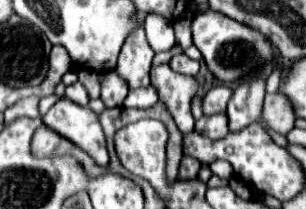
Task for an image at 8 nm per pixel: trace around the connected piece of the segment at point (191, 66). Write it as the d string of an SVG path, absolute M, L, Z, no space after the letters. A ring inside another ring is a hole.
M182 53L182 55L176 55L176 57L170 61L170 67L172 67L172 71L176 71L176 73L196 75L198 69L200 69L200 63L198 63L198 61L192 61L190 57L186 57L186 55Z

